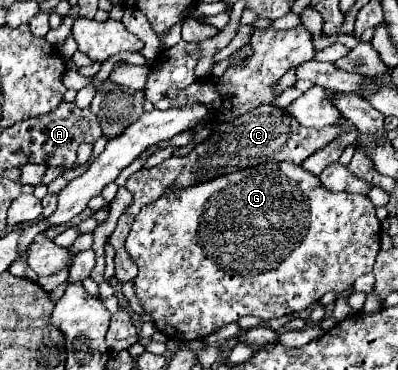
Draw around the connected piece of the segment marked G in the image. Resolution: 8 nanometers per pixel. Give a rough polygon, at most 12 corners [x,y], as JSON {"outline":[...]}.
{"outline":[[291,162],[171,188],[125,248],[169,340],[373,270],[367,196]]}

